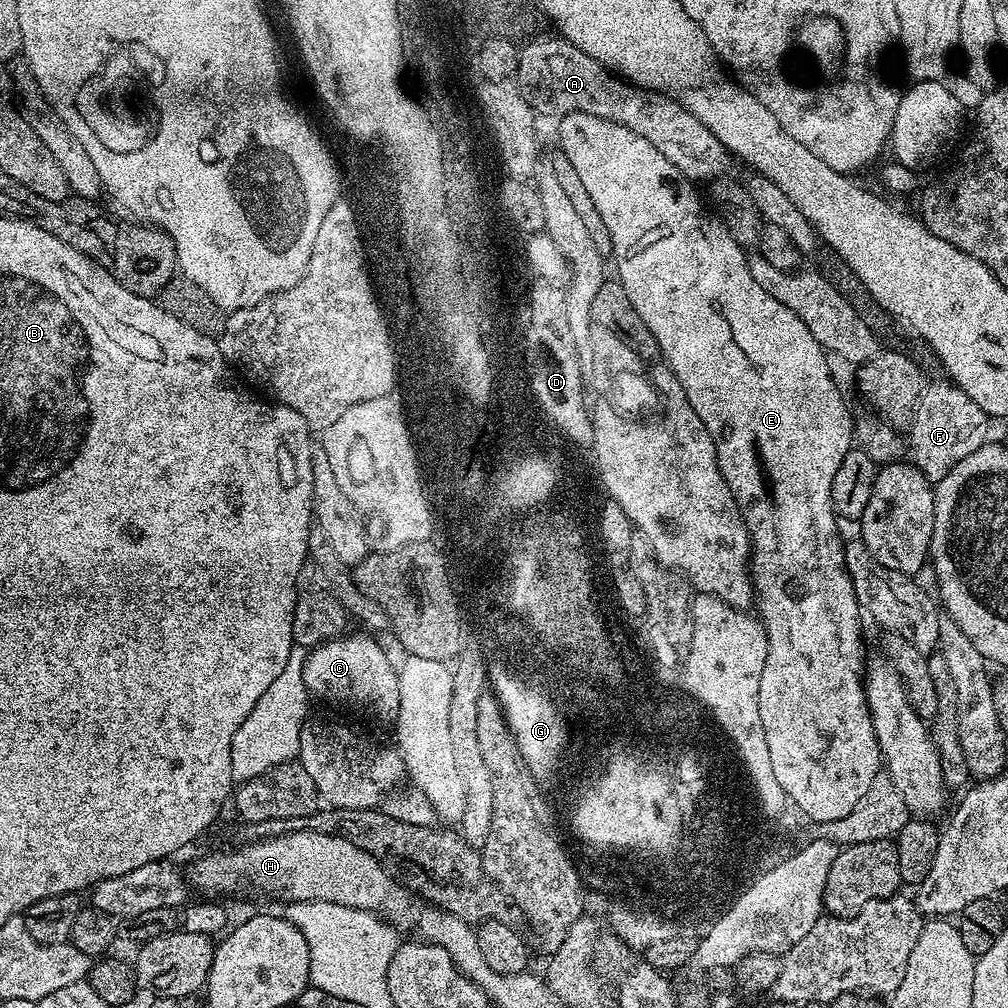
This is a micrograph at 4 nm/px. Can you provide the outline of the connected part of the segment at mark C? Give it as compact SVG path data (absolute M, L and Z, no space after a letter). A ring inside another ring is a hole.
M356 632L353 636L341 634L335 640L311 649L304 657L304 681L313 697L321 696L332 704L345 704L372 716L395 717L400 705L400 673L397 665L392 665L391 658L384 653L383 646L375 640L377 637L364 632Z

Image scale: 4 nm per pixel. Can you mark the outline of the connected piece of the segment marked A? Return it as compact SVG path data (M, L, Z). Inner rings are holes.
M559 35L540 36L523 45L518 58L518 86L522 98L532 107L533 113L559 118L581 112L618 122L642 134L650 146L665 155L687 180L711 182L723 177L728 168L730 153L724 148L690 110L678 106L661 92L651 92L637 84L630 84L614 72L603 68L590 54L582 54L578 46Z

